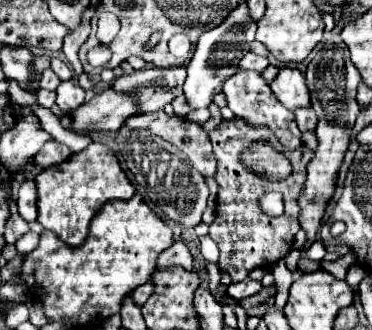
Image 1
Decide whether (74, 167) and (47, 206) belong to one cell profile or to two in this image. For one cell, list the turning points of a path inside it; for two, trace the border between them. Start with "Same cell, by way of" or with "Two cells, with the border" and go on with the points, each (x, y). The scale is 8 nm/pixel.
Same cell, by way of (62, 187)

